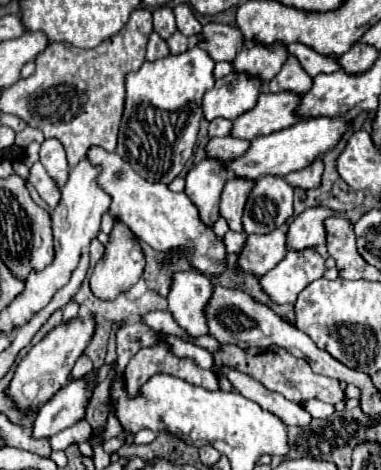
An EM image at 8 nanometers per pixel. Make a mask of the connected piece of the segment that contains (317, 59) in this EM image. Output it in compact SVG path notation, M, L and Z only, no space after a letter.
M292 43L292 45L288 45L286 49L288 49L290 55L294 55L294 57L300 61L302 69L304 69L310 77L314 77L314 75L318 75L318 73L334 73L334 71L340 69L336 57L324 57L324 55L318 55L316 51L308 49L306 45Z

